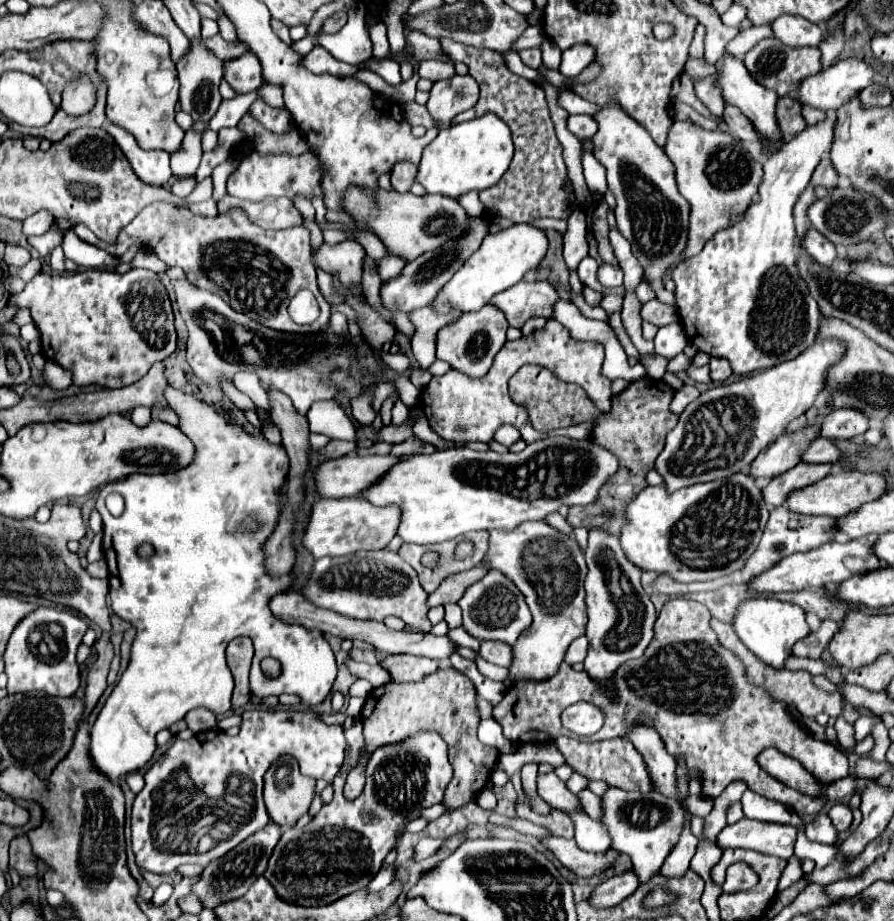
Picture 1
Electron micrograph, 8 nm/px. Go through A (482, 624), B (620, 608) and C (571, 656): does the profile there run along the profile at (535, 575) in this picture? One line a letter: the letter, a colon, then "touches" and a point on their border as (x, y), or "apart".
A: touches (524, 599)
B: touches (585, 592)
C: touches (569, 645)

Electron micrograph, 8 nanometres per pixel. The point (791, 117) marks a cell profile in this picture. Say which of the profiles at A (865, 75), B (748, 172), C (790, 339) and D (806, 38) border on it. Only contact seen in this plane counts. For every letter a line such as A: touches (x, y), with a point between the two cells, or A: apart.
A: touches (796, 100)
B: apart
C: touches (795, 134)
D: apart

